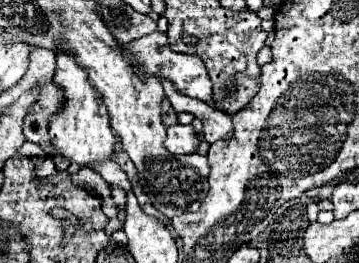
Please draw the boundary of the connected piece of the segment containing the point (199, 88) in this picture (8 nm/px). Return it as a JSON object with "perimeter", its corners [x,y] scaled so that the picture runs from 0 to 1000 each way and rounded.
{"perimeter":[[[446,122],[407,129],[384,152],[368,152],[362,167],[351,167],[351,190],[362,190],[362,205],[373,205],[373,266],[384,266],[384,281],[429,289],[440,304],[474,297],[474,312],[485,312],[485,327],[496,327],[496,342],[507,342],[507,357],[518,357],[529,373],[552,373],[591,403],[591,319],[585,319],[574,251],[557,236],[552,213],[518,213],[518,205],[479,198],[468,175],[468,144]]]}

